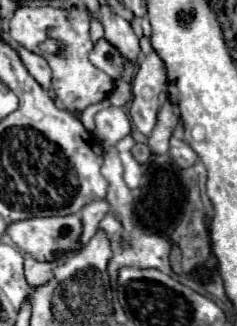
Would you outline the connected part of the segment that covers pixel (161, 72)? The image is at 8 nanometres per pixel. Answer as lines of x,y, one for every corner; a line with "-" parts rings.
150,52
148,56
142,58
138,66
138,74
134,76
132,82
132,106
130,106
130,118
134,126
150,136
154,124
156,124
156,114
158,114
158,94
166,90
166,70
156,52

